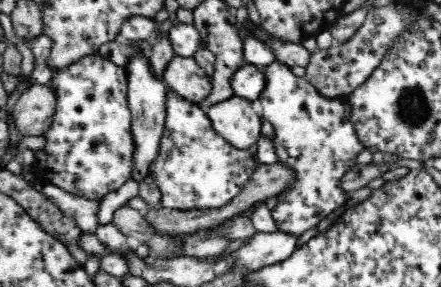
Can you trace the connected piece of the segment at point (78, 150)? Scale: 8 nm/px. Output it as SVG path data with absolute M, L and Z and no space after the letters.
M94 53L92 55L84 55L82 59L78 59L76 63L70 63L70 66L62 71L53 71L52 79L48 84L54 88L56 92L56 113L52 115L52 125L48 127L44 136L46 143L43 149L34 151L34 162L31 171L34 173L36 180L41 183L54 184L64 191L68 191L74 195L79 195L90 199L103 199L104 195L112 193L120 189L120 186L128 179L132 179L132 167L134 167L134 138L132 138L131 130L131 111L129 110L129 103L127 100L127 73L125 66L120 67L110 59L104 59L102 55Z

